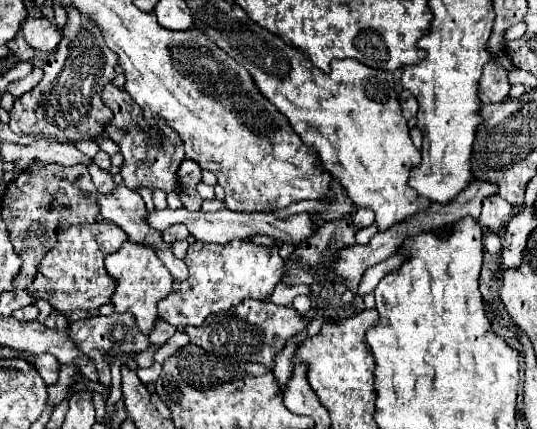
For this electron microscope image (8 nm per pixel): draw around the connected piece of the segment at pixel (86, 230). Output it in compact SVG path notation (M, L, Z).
M110 221L74 225L66 229L58 237L56 247L52 247L40 261L38 271L42 279L34 279L34 283L28 287L30 295L48 301L56 311L66 315L76 309L96 311L104 303L110 303L116 283L104 269L104 257L118 251L124 241L128 241L128 235Z

